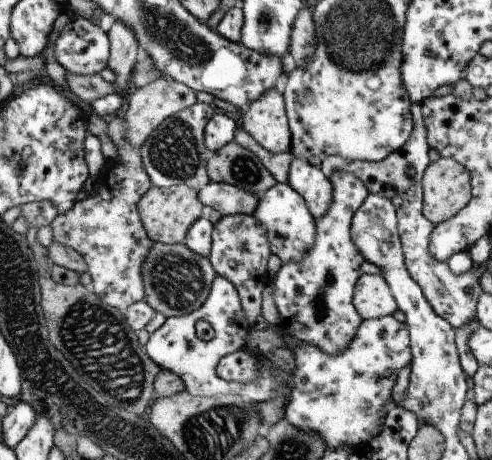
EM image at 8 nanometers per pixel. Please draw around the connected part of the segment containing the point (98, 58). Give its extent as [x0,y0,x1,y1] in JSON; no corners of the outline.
[54,16,111,74]

